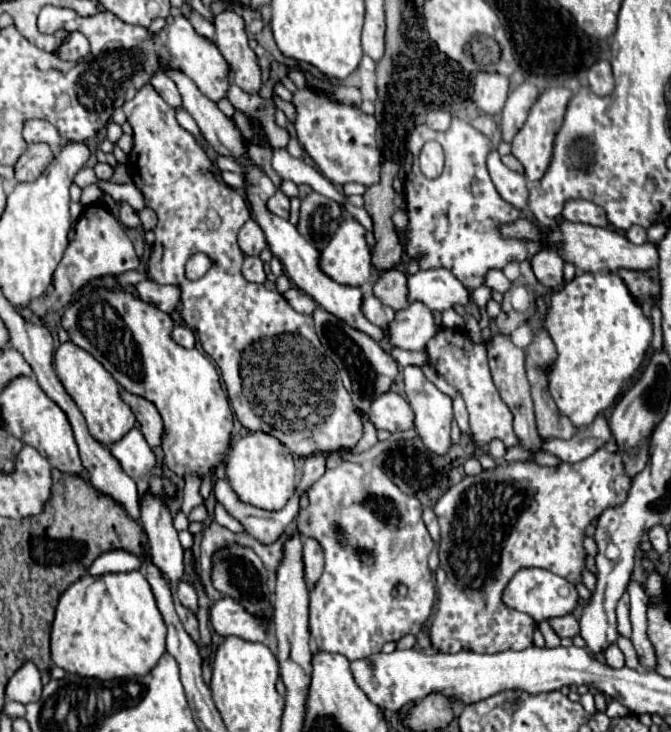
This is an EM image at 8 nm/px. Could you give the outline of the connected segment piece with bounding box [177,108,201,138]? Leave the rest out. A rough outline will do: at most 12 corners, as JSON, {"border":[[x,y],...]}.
{"border":[[183,108],[177,110],[179,124],[195,138],[201,134],[195,120]]}

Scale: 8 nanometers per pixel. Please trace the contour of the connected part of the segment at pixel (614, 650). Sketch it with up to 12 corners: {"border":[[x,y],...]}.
{"border":[[617,646],[605,650],[611,668],[623,668],[623,652]]}

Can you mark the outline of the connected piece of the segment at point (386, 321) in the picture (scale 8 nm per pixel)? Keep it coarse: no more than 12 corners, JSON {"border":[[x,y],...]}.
{"border":[[375,296],[363,298],[363,314],[375,326],[387,330],[395,310]]}

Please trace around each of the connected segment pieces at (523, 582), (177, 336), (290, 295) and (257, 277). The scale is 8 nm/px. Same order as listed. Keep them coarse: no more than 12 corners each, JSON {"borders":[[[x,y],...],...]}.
{"borders":[[[521,568],[503,604],[535,622],[573,612],[575,586],[543,568]],[[187,326],[173,330],[173,340],[185,348],[197,344],[195,332]],[[299,288],[283,296],[297,312],[313,314],[315,300]],[[245,256],[243,276],[249,282],[267,280],[259,256]]]}

